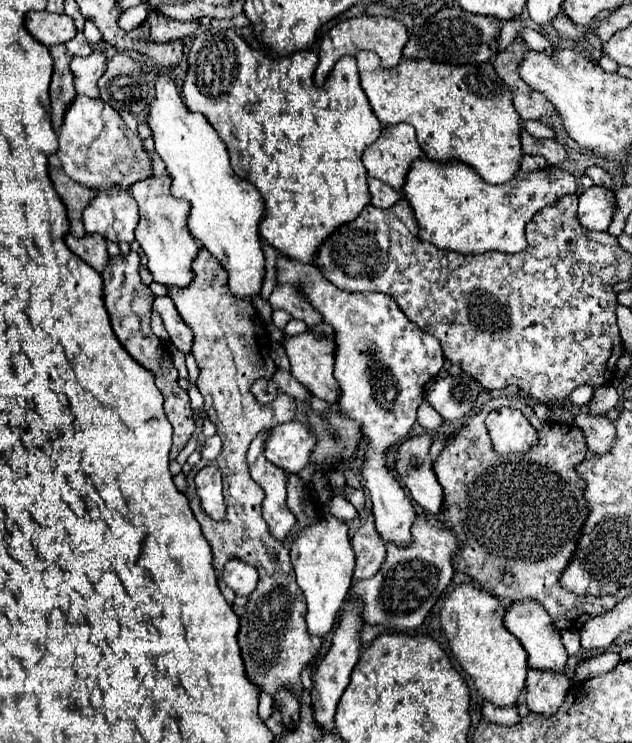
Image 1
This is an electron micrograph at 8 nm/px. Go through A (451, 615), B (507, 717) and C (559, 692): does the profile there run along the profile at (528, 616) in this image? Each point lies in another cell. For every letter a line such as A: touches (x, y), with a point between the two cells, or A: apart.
A: touches (515, 637)
B: apart
C: touches (546, 670)

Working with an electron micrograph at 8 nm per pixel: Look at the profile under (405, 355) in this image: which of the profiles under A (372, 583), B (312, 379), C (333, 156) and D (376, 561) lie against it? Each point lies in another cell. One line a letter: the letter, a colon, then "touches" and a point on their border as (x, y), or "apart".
A: touches (412, 537)
B: touches (334, 359)
C: touches (295, 260)
D: touches (376, 531)

